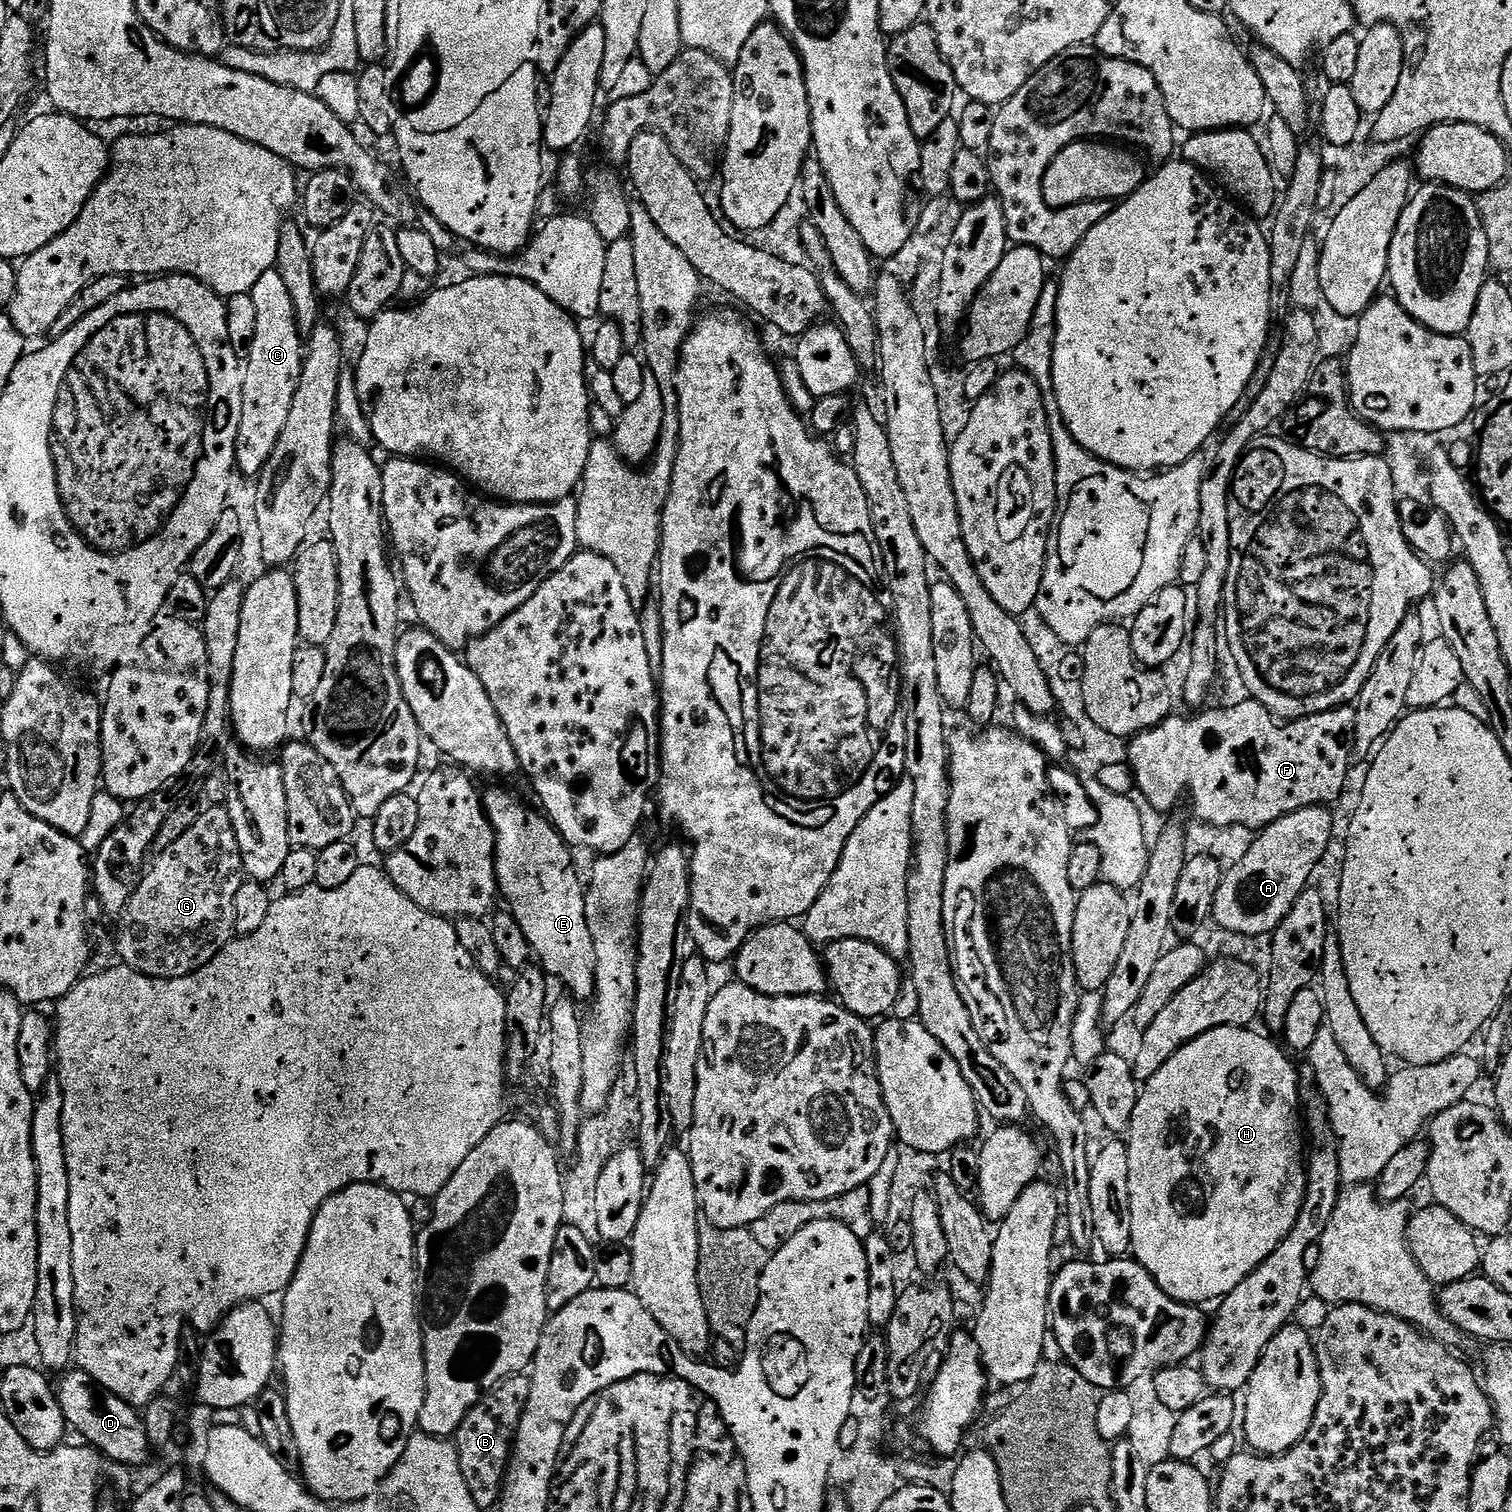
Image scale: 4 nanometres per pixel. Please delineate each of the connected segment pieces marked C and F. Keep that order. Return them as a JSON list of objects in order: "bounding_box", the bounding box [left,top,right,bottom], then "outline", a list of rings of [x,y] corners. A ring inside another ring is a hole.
[{"bounding_box":[236,268,306,477],"outline":[[[275,268],[266,270],[266,274],[254,282],[250,295],[254,298],[258,313],[258,334],[254,334],[254,342],[246,350],[242,422],[236,443],[236,462],[241,473],[244,471],[248,476],[259,477],[276,449],[286,426],[286,418],[290,418],[290,406],[304,369],[306,340],[298,326],[290,289],[280,272]]]},{"bounding_box":[1127,698,1356,830],"outline":[[[1244,698],[1241,704],[1232,704],[1229,708],[1212,708],[1209,712],[1200,712],[1197,716],[1179,716],[1173,714],[1156,728],[1148,728],[1138,736],[1131,737],[1128,748],[1127,763],[1131,765],[1135,775],[1135,787],[1138,792],[1148,799],[1148,804],[1152,808],[1157,808],[1160,812],[1168,812],[1184,795],[1189,792],[1192,795],[1192,804],[1196,807],[1196,816],[1200,820],[1205,820],[1204,824],[1213,827],[1244,826],[1251,830],[1263,830],[1269,824],[1273,824],[1278,818],[1286,814],[1294,814],[1294,810],[1303,808],[1314,808],[1317,806],[1328,806],[1332,799],[1344,788],[1344,783],[1348,780],[1348,763],[1352,760],[1351,748],[1354,748],[1356,739],[1356,710],[1352,706],[1341,706],[1331,708],[1328,712],[1319,712],[1313,716],[1304,716],[1300,720],[1291,722],[1281,722],[1272,715],[1266,706],[1262,706],[1257,700]]]}]

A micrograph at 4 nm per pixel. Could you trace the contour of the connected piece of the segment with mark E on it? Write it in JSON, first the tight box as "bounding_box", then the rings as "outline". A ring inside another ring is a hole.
{"bounding_box":[486,792,596,997],"outline":[[[492,792],[487,793],[486,807],[488,809],[488,820],[492,823],[492,828],[496,831],[496,881],[498,883],[498,892],[501,897],[504,896],[508,899],[507,907],[514,913],[517,922],[521,924],[522,930],[525,931],[526,938],[532,943],[535,955],[541,956],[544,959],[543,967],[547,969],[551,975],[559,976],[564,986],[575,996],[591,997],[596,990],[596,936],[592,928],[588,925],[588,900],[584,897],[584,888],[580,885],[580,876],[574,869],[568,868],[572,864],[572,856],[570,851],[570,845],[563,836],[560,835],[560,831],[556,829],[556,825],[548,819],[547,815],[539,807],[531,808],[528,804],[520,804],[520,800],[512,792]]]}

